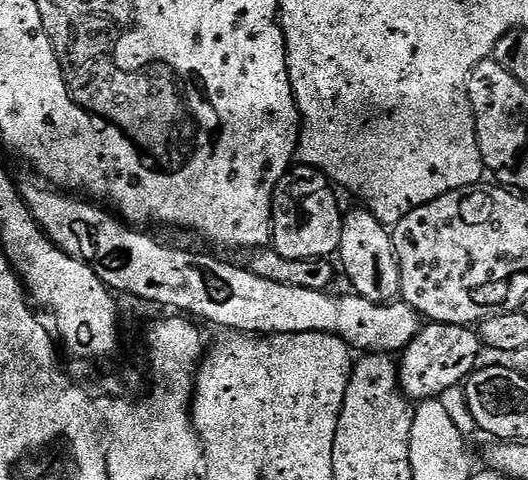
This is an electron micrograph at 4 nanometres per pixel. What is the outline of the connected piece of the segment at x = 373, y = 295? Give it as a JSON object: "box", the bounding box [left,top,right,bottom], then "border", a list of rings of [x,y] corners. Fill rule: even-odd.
{"box":[337,208,401,305],"border":[[[366,208],[355,209],[343,219],[337,261],[347,272],[356,294],[378,305],[390,305],[401,297],[401,271],[390,232]]]}

